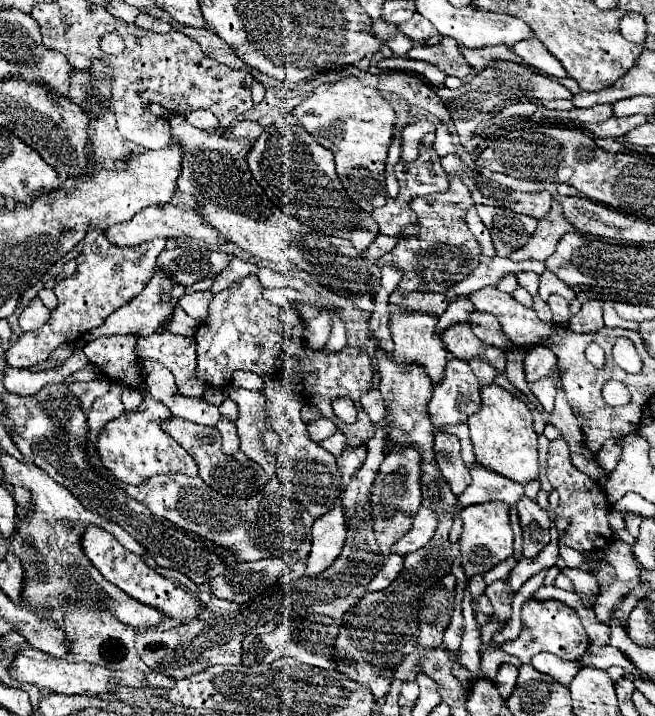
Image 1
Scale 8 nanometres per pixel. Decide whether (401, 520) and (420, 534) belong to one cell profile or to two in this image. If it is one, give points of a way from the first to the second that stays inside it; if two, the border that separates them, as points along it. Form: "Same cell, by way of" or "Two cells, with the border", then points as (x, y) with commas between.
Two cells, with the border (391, 553), (393, 545), (412, 529), (414, 516), (418, 513), (421, 505), (423, 505)

